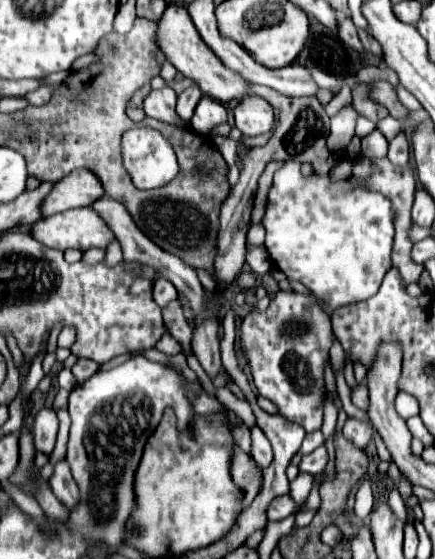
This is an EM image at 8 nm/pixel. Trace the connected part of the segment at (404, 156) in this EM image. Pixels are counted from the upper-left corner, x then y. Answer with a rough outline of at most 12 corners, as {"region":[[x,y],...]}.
{"region":[[406,131],[388,143],[388,159],[394,165],[408,165],[410,145]]}

